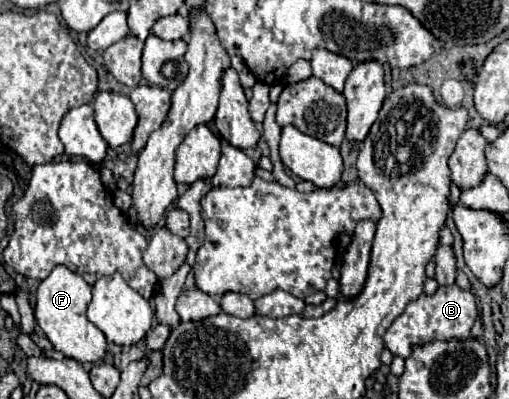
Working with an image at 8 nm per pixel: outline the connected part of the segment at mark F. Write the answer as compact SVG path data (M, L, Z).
M55 266L53 272L39 284L37 288L37 304L35 304L35 320L41 330L51 340L57 352L63 352L67 358L77 362L101 362L107 352L105 334L87 320L85 310L91 302L91 286L69 268Z

